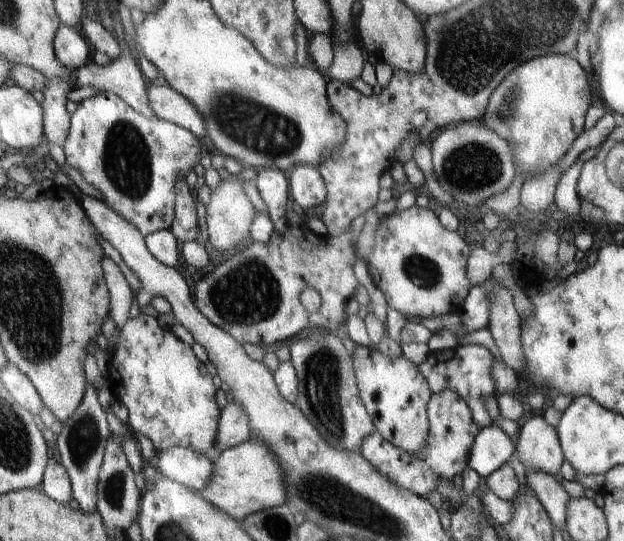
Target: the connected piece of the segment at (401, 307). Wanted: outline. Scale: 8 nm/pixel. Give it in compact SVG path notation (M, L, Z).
M415 204L406 211L393 210L390 215L380 219L374 235L374 249L366 257L366 264L374 285L384 294L390 308L404 316L434 317L460 313L472 287L465 275L470 253L469 246L458 233L445 229L429 208L423 209Z

